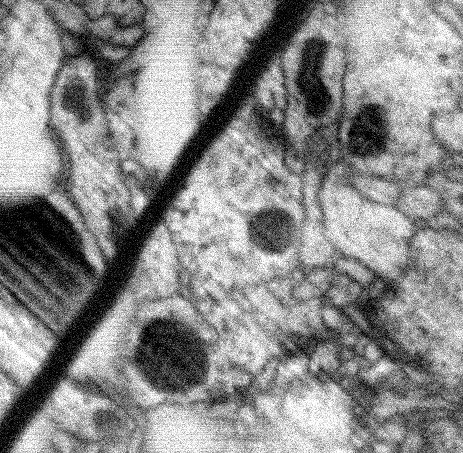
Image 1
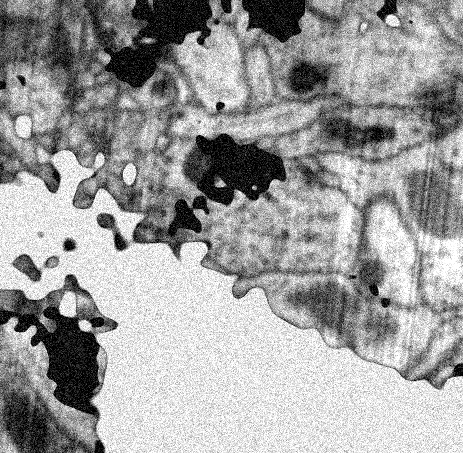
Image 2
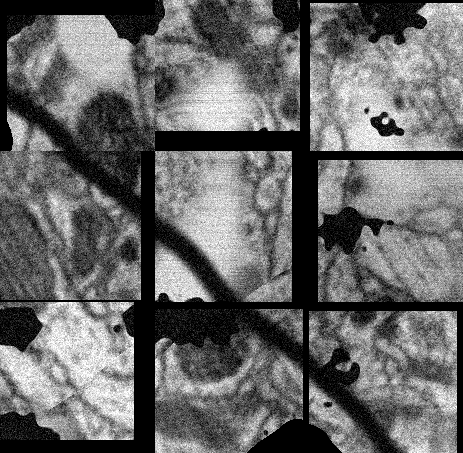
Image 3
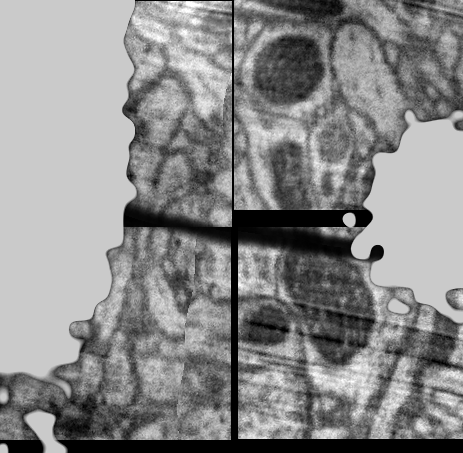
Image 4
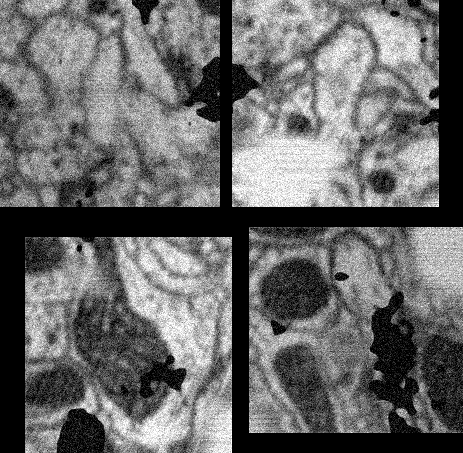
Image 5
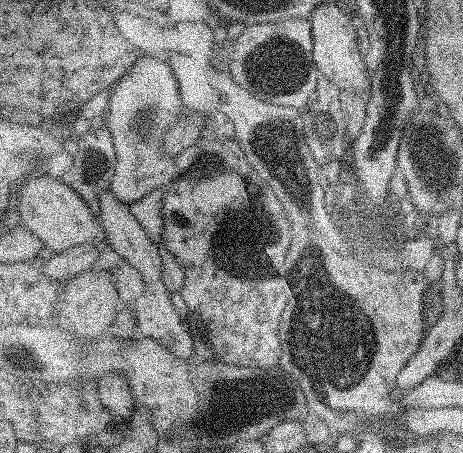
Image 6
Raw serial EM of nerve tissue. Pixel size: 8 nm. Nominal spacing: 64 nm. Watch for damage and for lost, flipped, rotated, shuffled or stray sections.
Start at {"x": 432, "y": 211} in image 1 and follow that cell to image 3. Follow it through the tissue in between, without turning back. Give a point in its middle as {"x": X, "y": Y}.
{"x": 437, "y": 220}

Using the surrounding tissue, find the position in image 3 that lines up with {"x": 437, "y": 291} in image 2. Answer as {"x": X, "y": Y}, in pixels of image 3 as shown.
{"x": 151, "y": 56}

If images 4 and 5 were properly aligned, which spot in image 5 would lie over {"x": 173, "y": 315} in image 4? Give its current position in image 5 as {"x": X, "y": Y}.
{"x": 171, "y": 94}

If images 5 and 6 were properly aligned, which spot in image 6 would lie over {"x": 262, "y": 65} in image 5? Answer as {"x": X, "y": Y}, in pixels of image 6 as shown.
{"x": 60, "y": 101}

